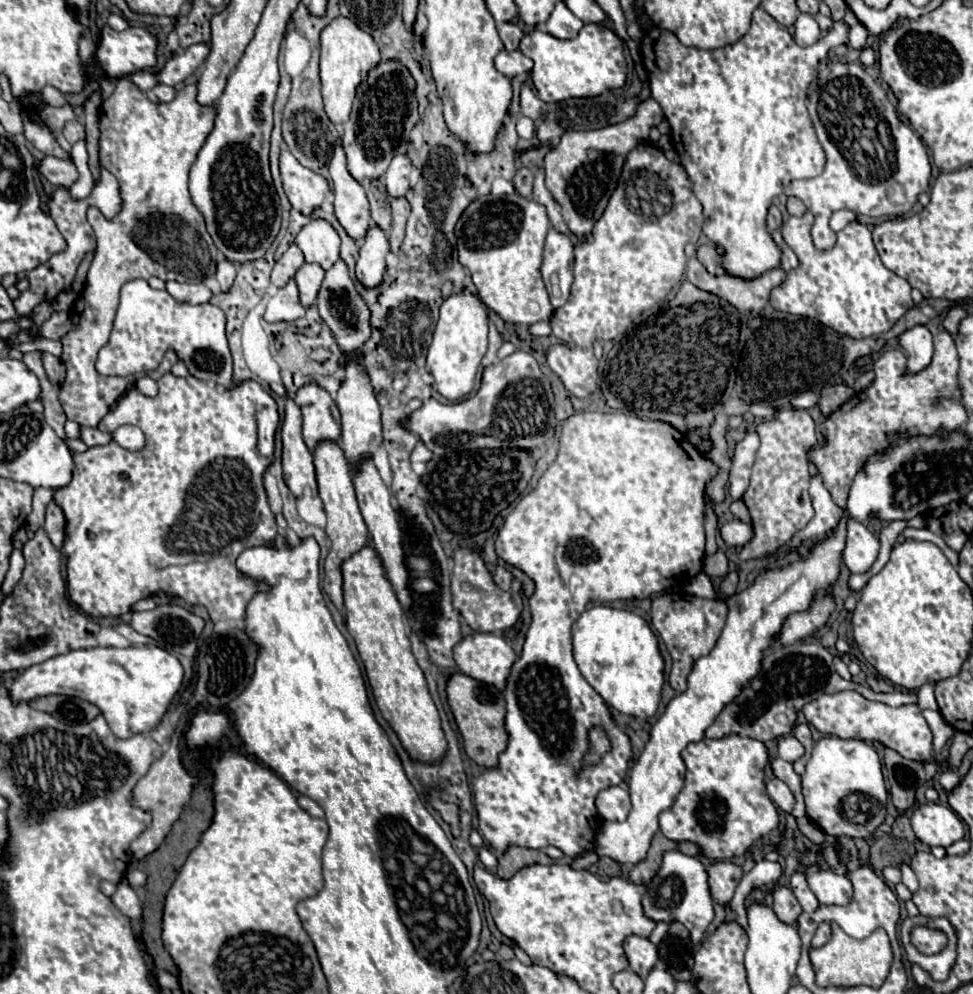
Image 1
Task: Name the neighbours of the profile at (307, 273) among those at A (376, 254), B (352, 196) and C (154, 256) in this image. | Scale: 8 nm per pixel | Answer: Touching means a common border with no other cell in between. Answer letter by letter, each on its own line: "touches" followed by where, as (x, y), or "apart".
A: apart
B: apart
C: apart

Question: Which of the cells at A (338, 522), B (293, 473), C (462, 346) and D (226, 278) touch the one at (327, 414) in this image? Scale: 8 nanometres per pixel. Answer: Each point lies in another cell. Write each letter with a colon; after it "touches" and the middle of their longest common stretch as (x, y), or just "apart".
A: touches (323, 439)
B: touches (301, 423)
C: apart
D: apart

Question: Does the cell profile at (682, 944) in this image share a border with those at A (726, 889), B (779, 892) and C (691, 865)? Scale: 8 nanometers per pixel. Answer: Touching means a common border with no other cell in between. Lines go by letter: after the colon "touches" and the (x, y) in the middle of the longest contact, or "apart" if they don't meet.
A: apart
B: apart
C: touches (681, 923)

